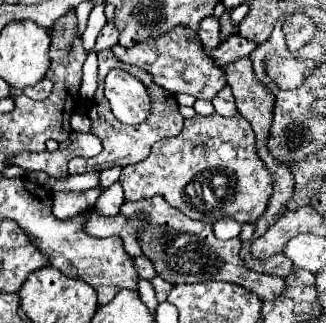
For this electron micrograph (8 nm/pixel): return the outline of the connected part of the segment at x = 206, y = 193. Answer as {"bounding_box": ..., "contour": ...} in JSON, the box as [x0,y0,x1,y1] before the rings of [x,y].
{"bounding_box":[120,112,274,224],"contour":[[[216,112],[210,116],[194,116],[184,122],[184,130],[180,136],[164,138],[152,146],[152,152],[140,164],[126,166],[120,174],[120,184],[124,188],[126,200],[142,200],[162,194],[170,206],[188,214],[194,220],[202,220],[208,224],[218,222],[220,218],[232,218],[242,224],[254,224],[264,216],[268,202],[274,194],[272,172],[264,166],[260,156],[256,154],[256,136],[252,134],[252,126],[242,116],[224,118]]]}

